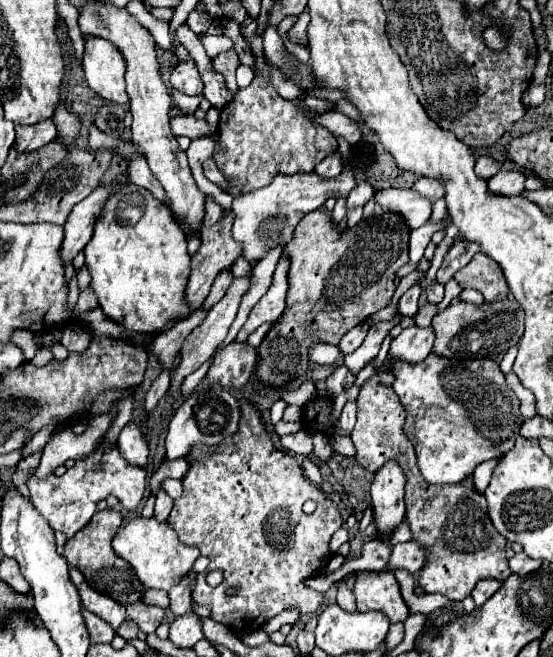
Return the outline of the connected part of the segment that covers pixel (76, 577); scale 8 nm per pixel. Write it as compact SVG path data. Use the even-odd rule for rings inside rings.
M71 569L71 581L73 581L75 587L79 589L83 607L89 609L91 613L99 615L99 617L101 617L103 621L107 621L113 629L117 629L117 627L127 619L125 607L119 605L117 601L113 601L111 597L105 597L105 595L93 591L93 589L87 585L87 581L85 581L85 577L81 575L79 569Z

